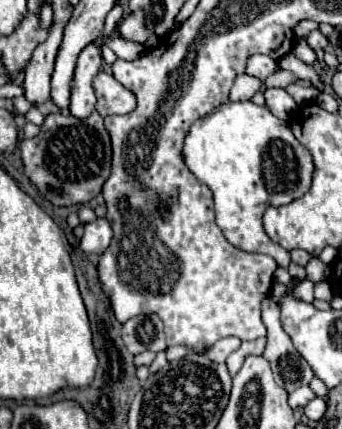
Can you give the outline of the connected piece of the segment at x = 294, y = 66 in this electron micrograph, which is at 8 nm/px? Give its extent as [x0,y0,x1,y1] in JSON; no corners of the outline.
[279,53,325,91]

